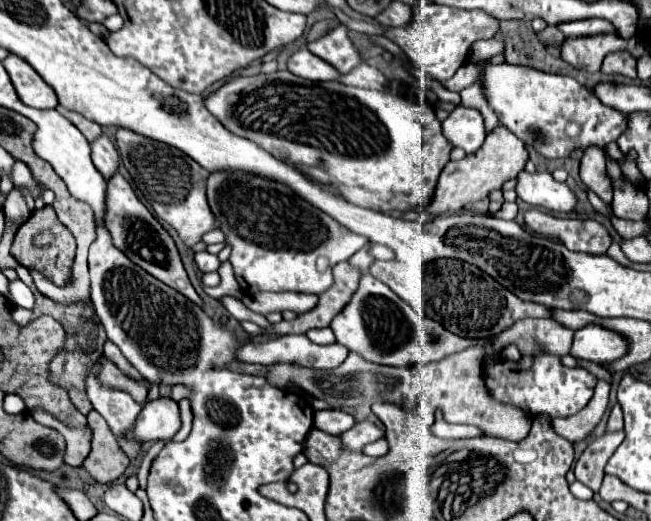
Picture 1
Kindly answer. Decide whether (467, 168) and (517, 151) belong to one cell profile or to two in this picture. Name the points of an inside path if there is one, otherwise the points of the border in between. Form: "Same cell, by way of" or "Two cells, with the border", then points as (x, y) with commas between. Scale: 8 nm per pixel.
Same cell, by way of (492, 163)

